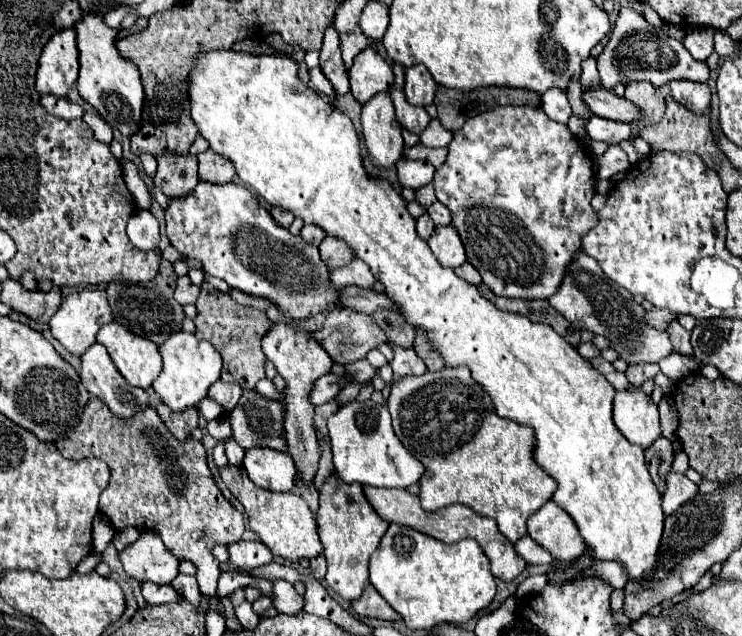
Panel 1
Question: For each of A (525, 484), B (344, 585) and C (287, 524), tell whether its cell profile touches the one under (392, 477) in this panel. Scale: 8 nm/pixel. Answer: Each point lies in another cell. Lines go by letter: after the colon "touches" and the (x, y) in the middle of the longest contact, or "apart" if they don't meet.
A: touches (403, 443)
B: touches (346, 481)
C: apart

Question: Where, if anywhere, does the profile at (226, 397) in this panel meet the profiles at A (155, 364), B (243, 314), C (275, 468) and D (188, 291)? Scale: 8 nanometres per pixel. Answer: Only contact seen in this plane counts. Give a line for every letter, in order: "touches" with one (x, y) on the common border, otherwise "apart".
A: apart
B: touches (232, 381)
C: apart
D: apart

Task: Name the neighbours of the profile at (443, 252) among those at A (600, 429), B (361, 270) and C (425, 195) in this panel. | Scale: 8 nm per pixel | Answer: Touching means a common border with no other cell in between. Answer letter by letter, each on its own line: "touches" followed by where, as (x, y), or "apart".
A: touches (436, 257)
B: apart
C: apart

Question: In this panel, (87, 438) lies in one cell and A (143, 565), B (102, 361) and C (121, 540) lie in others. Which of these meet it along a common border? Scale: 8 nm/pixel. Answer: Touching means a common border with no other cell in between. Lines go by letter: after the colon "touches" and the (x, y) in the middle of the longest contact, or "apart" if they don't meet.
A: touches (163, 542)
B: touches (114, 413)
C: touches (129, 526)

